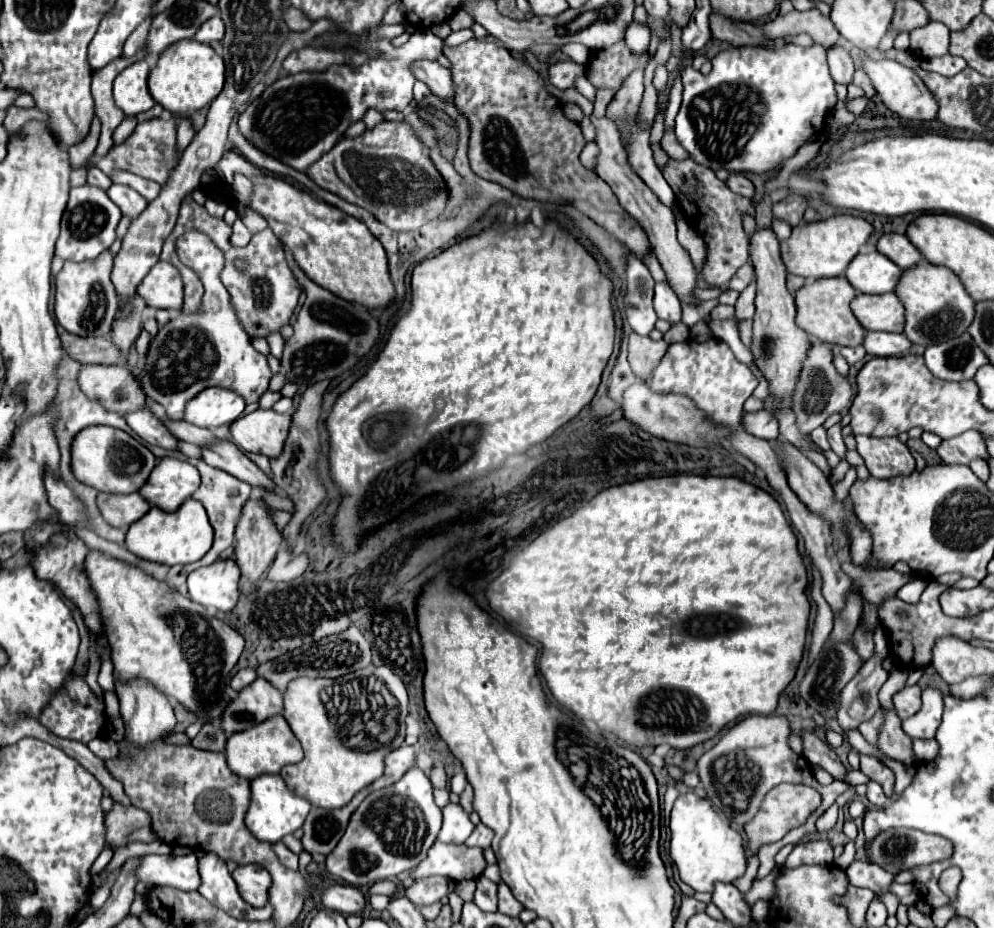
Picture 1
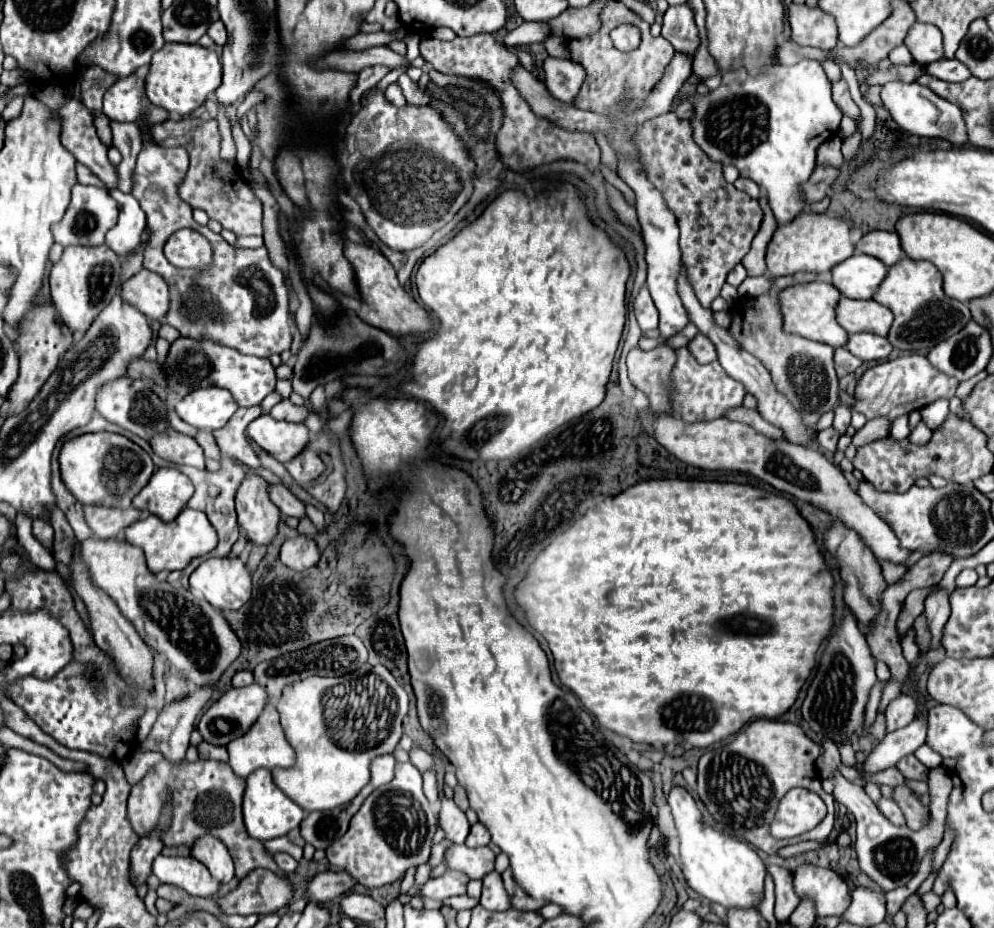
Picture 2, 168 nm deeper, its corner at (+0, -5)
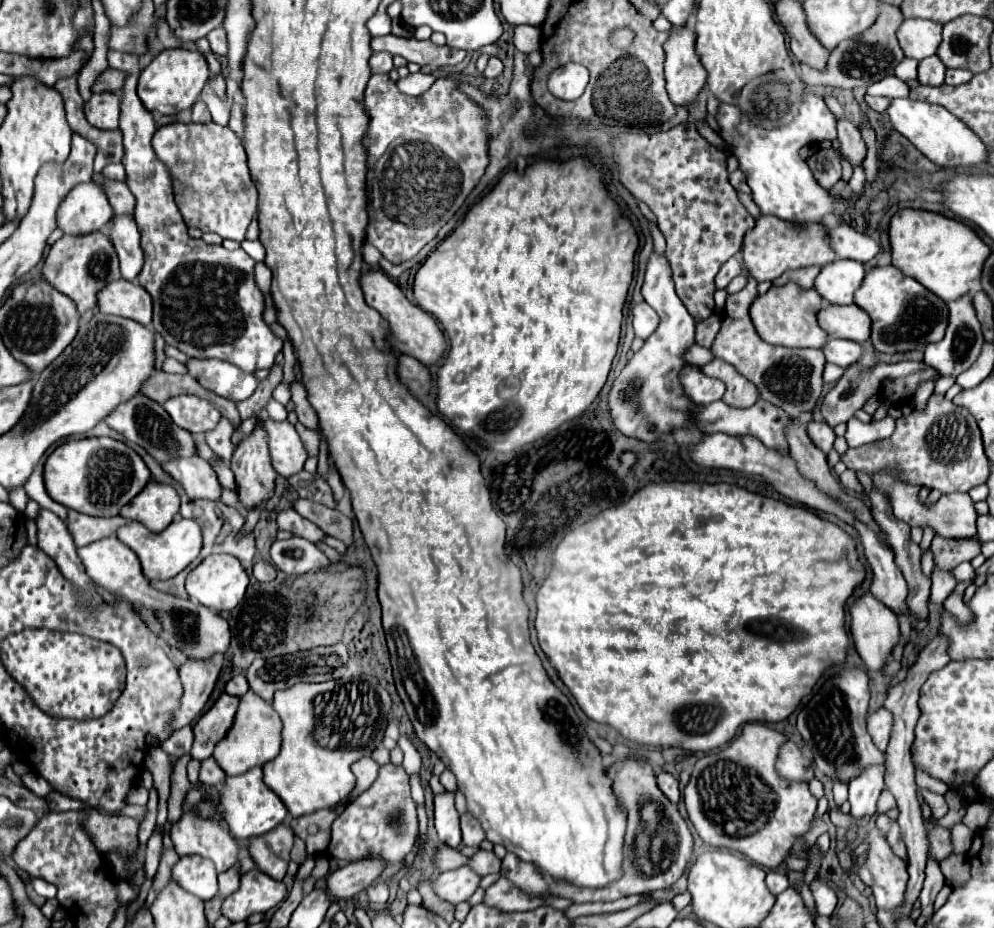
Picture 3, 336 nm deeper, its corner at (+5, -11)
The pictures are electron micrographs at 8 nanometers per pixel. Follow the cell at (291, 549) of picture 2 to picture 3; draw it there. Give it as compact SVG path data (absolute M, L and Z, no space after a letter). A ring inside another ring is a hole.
M290 537L288 541L274 541L270 555L276 569L292 575L326 569L330 565L328 557L314 543L300 537Z

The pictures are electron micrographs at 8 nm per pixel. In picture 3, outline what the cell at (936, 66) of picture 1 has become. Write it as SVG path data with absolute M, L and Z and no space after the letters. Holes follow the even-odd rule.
M948 69L946 71L948 85L962 85L962 83L968 83L972 77L974 77L974 73L968 69Z

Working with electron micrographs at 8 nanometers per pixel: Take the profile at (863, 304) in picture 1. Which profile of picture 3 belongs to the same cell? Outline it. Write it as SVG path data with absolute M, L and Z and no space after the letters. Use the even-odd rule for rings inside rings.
M828 305L816 315L828 337L844 337L856 343L870 339L870 317L858 305Z

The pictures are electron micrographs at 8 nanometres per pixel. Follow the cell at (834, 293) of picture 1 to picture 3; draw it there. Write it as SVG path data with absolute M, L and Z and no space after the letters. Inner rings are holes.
M798 285L770 287L750 305L750 319L756 333L770 345L782 347L822 347L828 335L816 325L816 313L822 307L822 297L814 289L800 289Z

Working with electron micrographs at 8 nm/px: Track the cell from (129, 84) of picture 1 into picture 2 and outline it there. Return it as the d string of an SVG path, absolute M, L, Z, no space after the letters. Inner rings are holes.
M133 73L117 79L103 97L103 113L113 121L137 121L145 105L145 81Z

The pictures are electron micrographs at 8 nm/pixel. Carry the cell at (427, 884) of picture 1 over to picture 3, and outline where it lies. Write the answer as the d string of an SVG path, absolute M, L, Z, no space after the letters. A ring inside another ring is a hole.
M464 865L464 867L452 869L452 871L440 873L434 881L434 891L444 901L458 905L458 903L470 899L470 895L478 889L480 879L482 877L476 871L472 871L468 865Z

